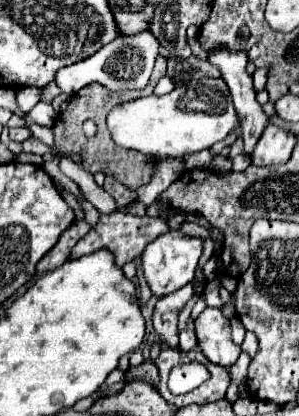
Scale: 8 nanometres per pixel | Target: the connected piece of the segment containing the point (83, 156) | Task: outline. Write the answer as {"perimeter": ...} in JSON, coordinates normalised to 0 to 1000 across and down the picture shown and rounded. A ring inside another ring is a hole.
{"perimeter":[[[532,132],[532,142],[518,147],[518,166],[512,166],[512,180],[492,200],[485,214],[465,214],[465,219],[358,219],[344,204],[331,200],[304,200],[291,209],[278,209],[264,224],[251,224],[237,238],[231,238],[231,252],[224,262],[184,286],[184,300],[171,305],[177,325],[184,325],[184,353],[191,363],[204,363],[217,377],[244,382],[264,401],[278,401],[284,411],[298,416],[344,416],[344,421],[371,421],[378,430],[398,430],[398,440],[411,440],[418,450],[438,450],[438,454],[458,454],[472,445],[492,445],[512,421],[518,421],[518,401],[525,401],[525,382],[505,382],[505,373],[478,373],[465,363],[438,363],[438,358],[391,358],[391,349],[378,344],[371,325],[351,320],[351,281],[358,272],[385,257],[385,252],[405,252],[405,248],[425,248],[438,238],[458,238],[458,233],[485,233],[485,228],[505,228],[512,224],[512,209],[525,204],[525,195],[552,180],[552,166],[559,166],[559,137]],[[284,286],[311,286],[331,305],[324,325],[311,334],[284,329],[278,325],[278,291]]]}

